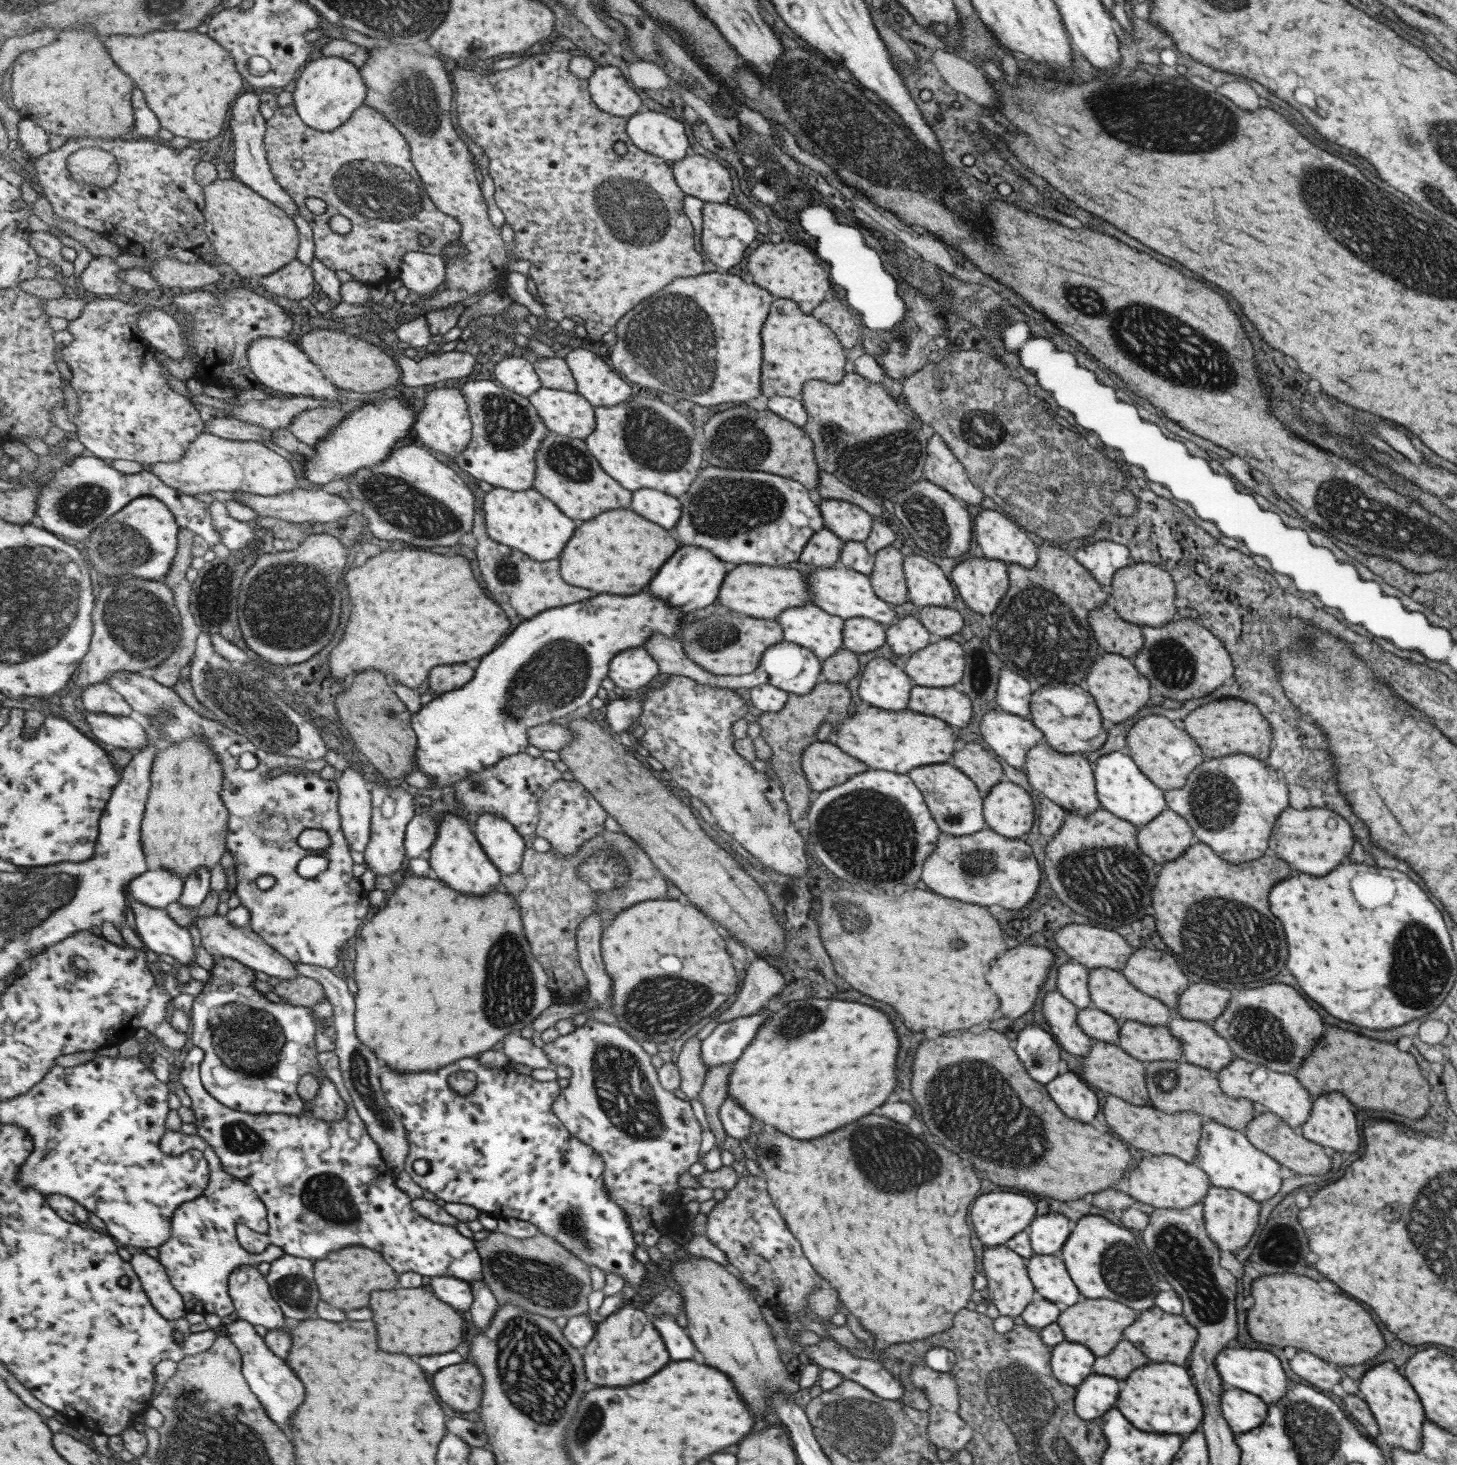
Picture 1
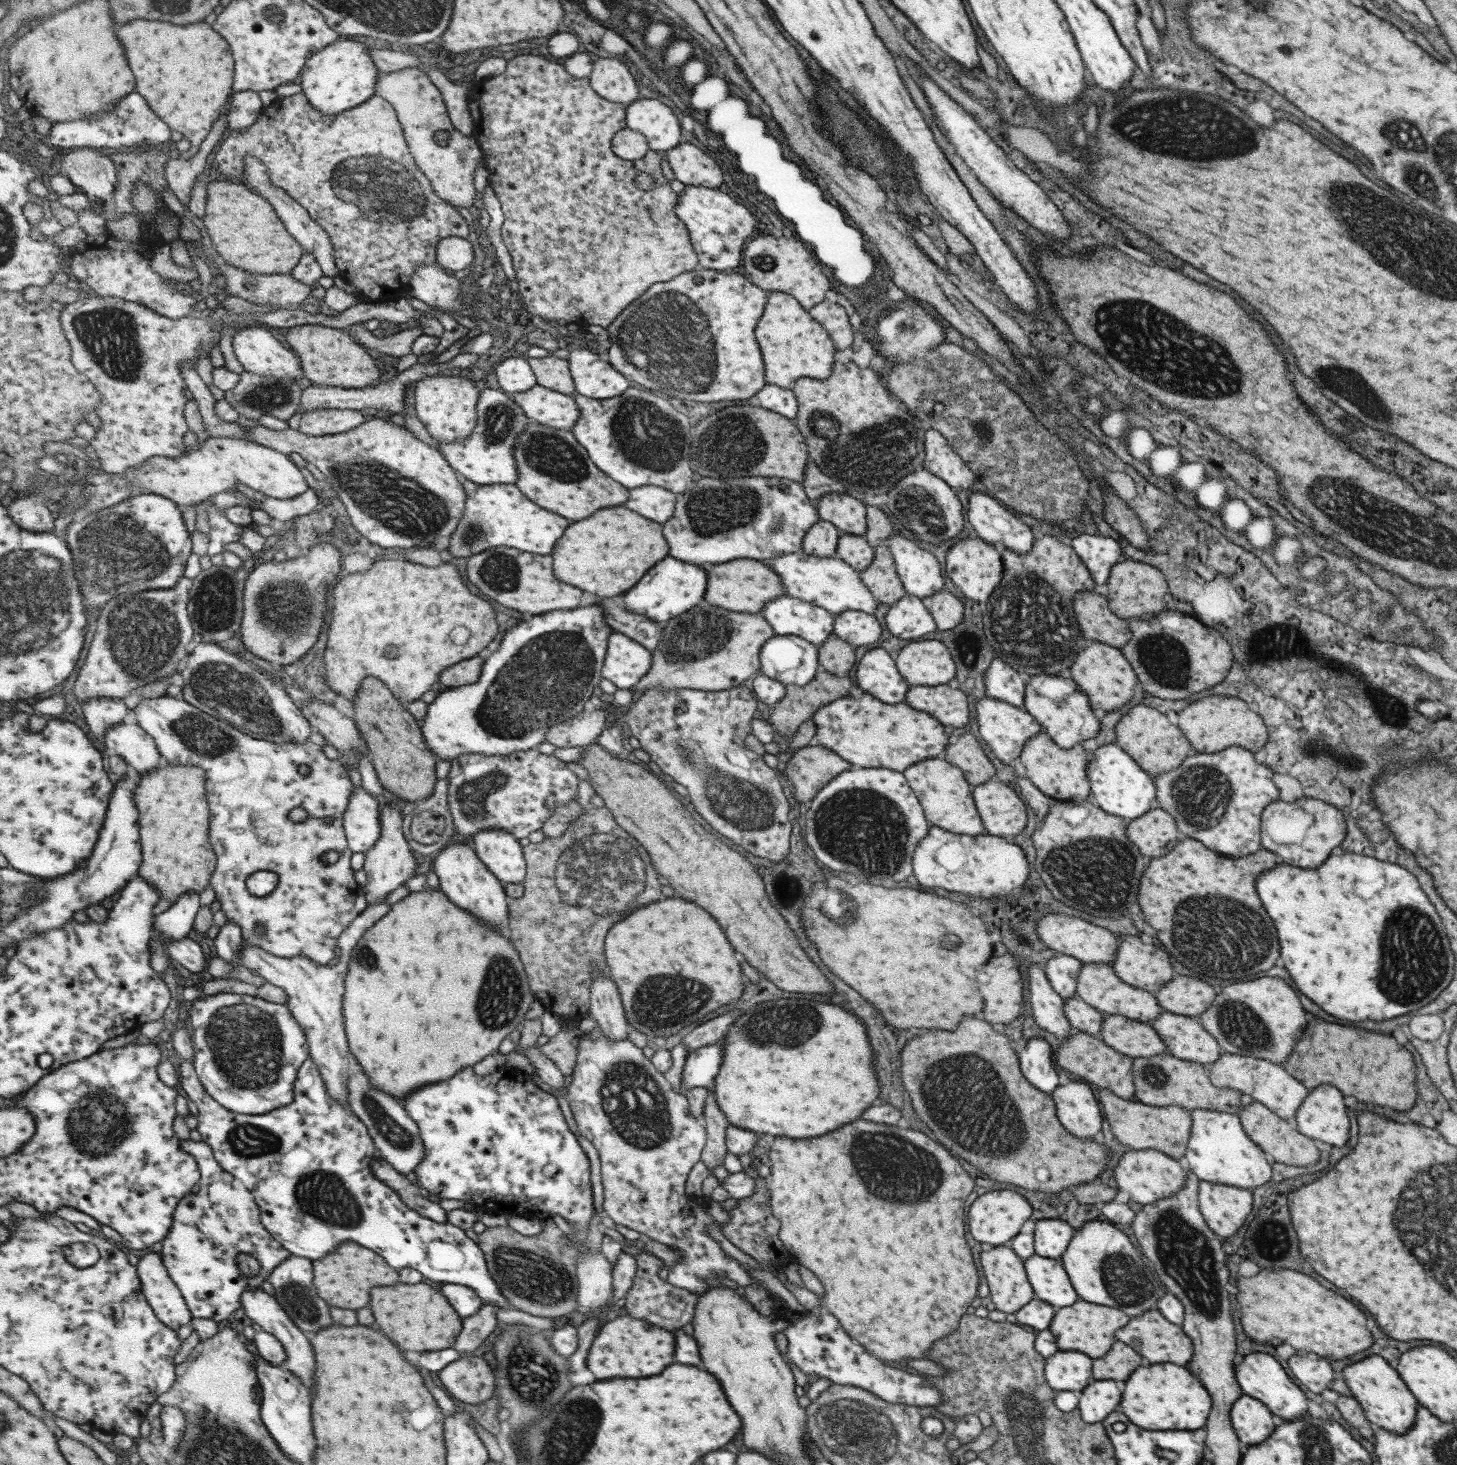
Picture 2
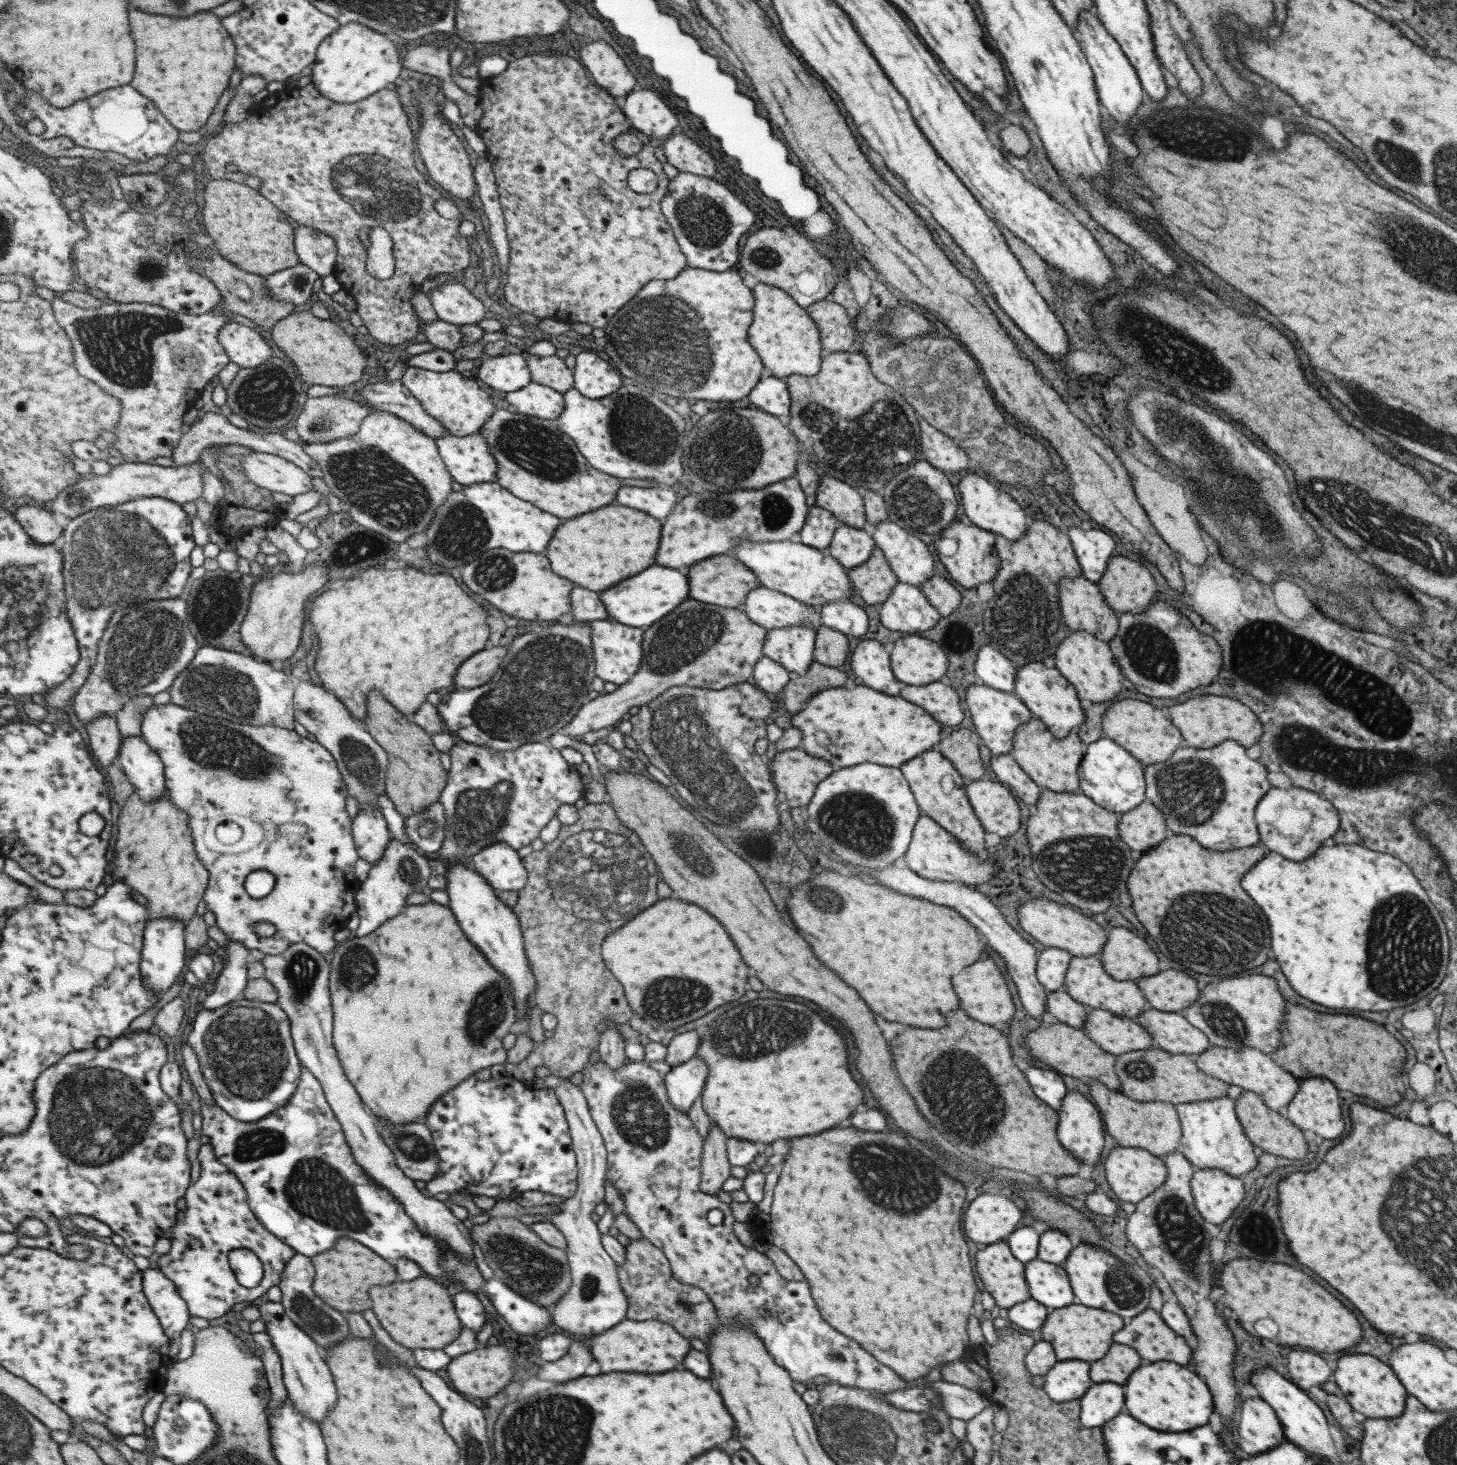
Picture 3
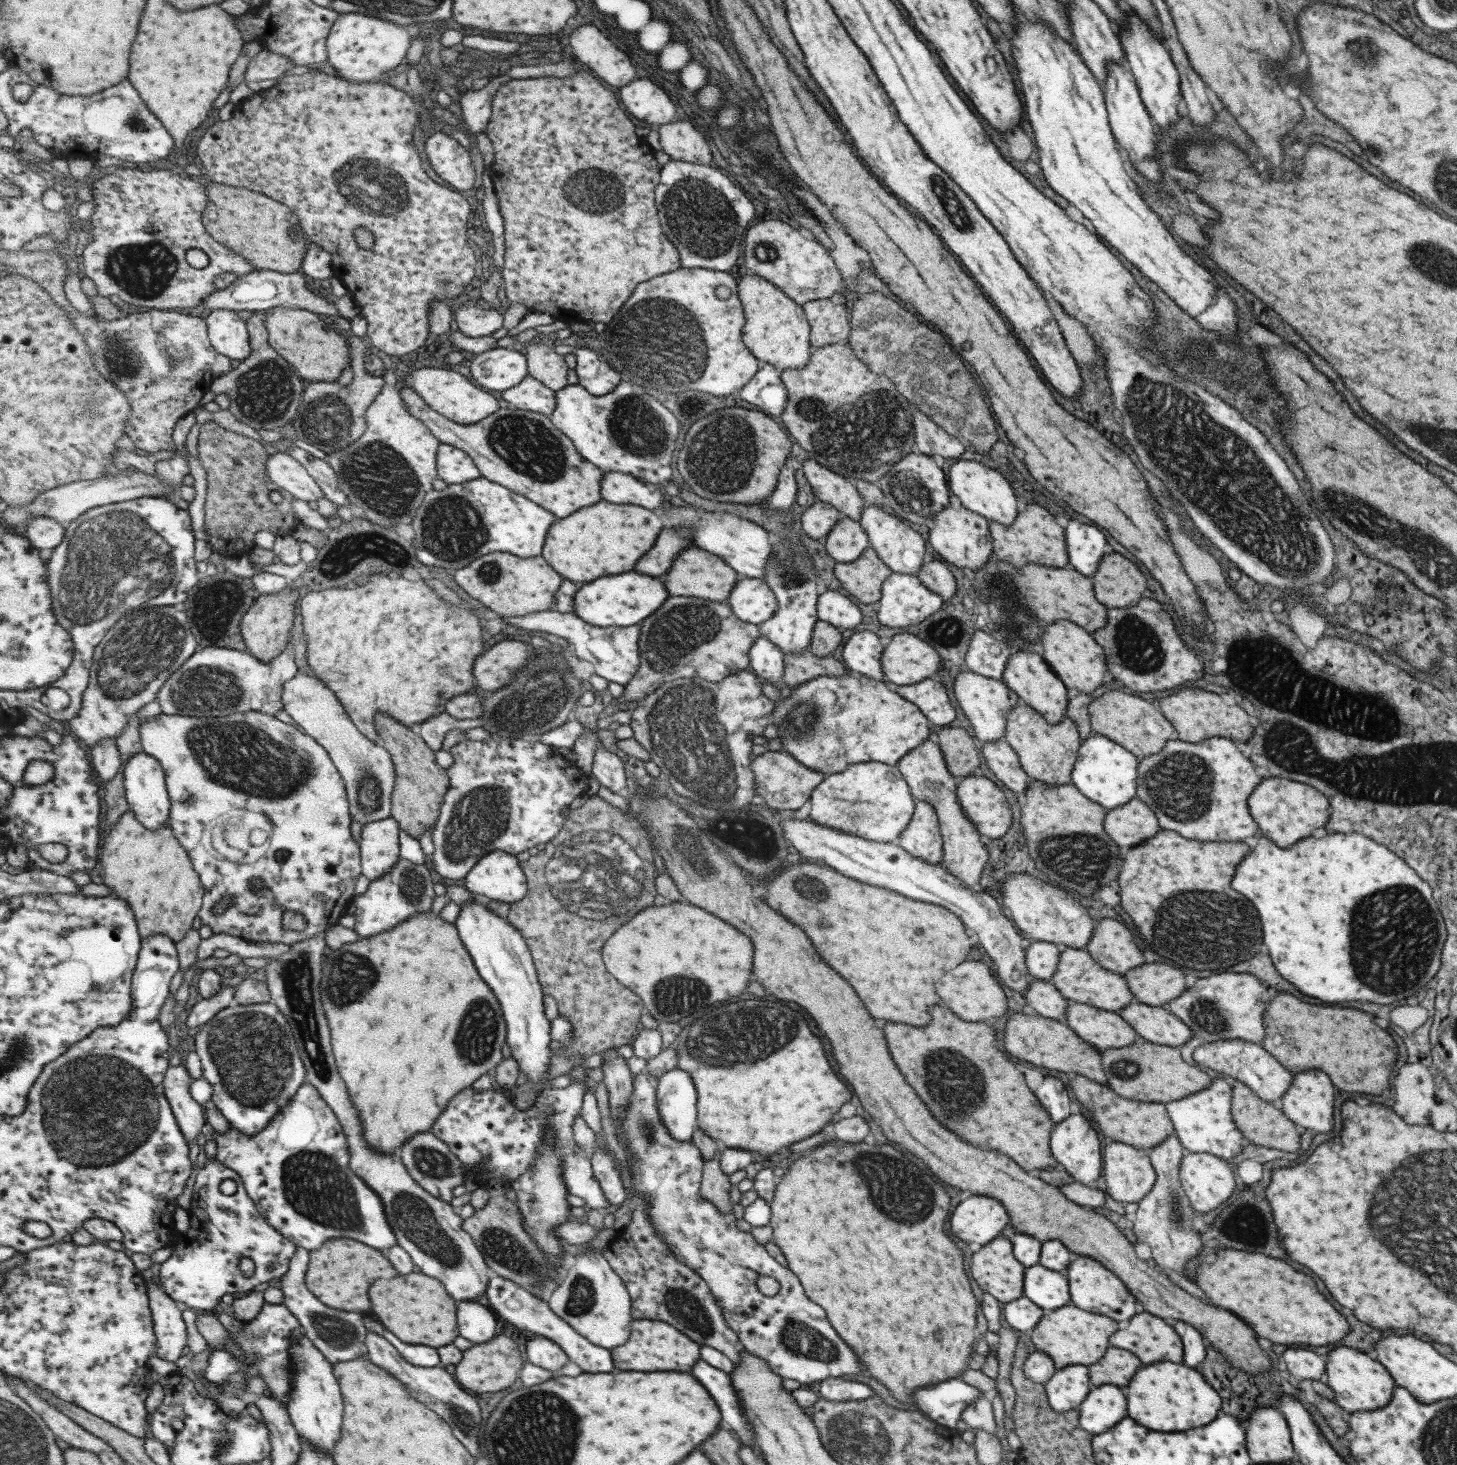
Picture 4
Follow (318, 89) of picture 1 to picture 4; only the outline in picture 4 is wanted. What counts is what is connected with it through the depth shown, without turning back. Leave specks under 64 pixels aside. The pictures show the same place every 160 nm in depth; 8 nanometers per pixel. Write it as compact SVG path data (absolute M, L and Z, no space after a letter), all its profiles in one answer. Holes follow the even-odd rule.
M359 12L341 14L327 39L328 63L337 71L337 76L345 81L355 85L375 83L405 61L411 48L412 35L413 29L385 18L373 18Z

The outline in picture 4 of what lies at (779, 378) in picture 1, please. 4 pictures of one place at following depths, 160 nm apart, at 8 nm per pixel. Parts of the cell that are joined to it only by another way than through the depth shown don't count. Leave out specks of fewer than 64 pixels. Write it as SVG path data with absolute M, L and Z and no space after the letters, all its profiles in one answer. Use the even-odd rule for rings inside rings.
M746 273L739 279L739 298L743 298L745 321L743 344L759 363L767 363L779 371L803 368L810 359L812 348L808 339L810 328L802 312L802 305L795 304L784 292L764 278Z

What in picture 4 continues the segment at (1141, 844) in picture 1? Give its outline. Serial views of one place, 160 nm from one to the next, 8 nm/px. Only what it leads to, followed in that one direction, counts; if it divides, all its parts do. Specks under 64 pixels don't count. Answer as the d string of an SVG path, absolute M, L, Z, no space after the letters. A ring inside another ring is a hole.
M1135 797L1105 815L1105 832L1117 846L1135 846L1159 832L1155 814Z

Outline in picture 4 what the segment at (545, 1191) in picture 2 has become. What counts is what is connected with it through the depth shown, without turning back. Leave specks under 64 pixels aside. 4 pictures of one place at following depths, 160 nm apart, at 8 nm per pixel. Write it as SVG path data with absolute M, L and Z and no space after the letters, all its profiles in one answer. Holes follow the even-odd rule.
M574 1082L561 1088L547 1089L538 1095L536 1103L526 1111L519 1110L512 1101L512 1095L505 1096L505 1088L489 1089L479 1092L472 1086L463 1090L447 1105L442 1116L435 1121L431 1130L438 1138L450 1146L470 1170L476 1170L476 1176L469 1172L472 1179L485 1185L493 1178L504 1176L507 1180L517 1180L536 1164L545 1135L545 1124L555 1127L556 1144L562 1154L563 1174L570 1194L581 1197L593 1209L604 1209L611 1205L606 1199L603 1187L594 1175L594 1166L574 1138L574 1124L582 1113L585 1086ZM486 1162L485 1168L478 1169L478 1164Z

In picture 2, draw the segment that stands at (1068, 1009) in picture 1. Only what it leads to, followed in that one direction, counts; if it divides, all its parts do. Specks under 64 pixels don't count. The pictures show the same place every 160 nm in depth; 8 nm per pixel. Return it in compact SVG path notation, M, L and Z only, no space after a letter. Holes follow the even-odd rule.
M1035 963L1027 968L1027 1000L1033 1014L1031 1018L1039 1029L1053 1034L1061 1042L1068 1039L1072 1029L1063 1016L1064 1000L1055 994L1043 968Z

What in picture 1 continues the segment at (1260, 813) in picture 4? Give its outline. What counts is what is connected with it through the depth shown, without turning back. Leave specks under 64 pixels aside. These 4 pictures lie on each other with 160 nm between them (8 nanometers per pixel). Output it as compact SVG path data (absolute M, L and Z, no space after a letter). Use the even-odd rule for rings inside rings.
M1288 807L1275 819L1273 834L1269 835L1268 853L1277 854L1293 870L1311 876L1329 874L1351 850L1354 841L1349 823L1338 814L1323 807L1309 807L1295 810Z

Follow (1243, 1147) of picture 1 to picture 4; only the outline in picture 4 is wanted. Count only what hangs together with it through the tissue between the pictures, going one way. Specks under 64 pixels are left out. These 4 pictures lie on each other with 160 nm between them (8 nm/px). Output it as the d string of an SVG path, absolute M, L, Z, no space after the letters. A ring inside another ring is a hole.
M1212 1079L1212 1083L1195 1094L1185 1098L1166 1102L1165 1110L1172 1122L1173 1134L1188 1152L1213 1154L1225 1161L1237 1156L1241 1146L1242 1134L1235 1128L1230 1113L1230 1098L1232 1095L1230 1080Z

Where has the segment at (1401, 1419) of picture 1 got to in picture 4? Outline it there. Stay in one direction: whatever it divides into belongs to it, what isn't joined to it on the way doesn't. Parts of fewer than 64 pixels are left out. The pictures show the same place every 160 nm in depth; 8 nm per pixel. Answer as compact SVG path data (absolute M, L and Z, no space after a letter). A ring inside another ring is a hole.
M1343 1346L1329 1352L1323 1382L1334 1392L1334 1403L1349 1413L1383 1408L1391 1400L1395 1387L1391 1376L1383 1370L1383 1366L1379 1366L1379 1362Z

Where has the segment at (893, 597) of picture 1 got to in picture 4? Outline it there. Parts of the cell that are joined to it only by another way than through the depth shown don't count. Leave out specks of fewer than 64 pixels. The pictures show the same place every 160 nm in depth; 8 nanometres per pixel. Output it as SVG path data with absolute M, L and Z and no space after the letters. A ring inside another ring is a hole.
M869 547L853 562L835 563L833 572L841 587L865 605L880 599L881 584L892 573Z

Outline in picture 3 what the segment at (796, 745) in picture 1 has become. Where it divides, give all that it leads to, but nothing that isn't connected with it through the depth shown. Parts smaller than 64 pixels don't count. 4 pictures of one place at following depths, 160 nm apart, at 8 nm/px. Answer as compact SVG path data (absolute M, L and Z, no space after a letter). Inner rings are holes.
M813 661L805 674L788 673L788 681L782 688L783 708L790 715L799 712L816 691L843 687L845 679L841 667L825 666Z

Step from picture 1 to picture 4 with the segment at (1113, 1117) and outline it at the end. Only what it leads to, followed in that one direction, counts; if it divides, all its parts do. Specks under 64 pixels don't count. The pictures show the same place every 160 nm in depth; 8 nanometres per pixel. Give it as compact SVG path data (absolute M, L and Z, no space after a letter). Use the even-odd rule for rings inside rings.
M1070 1075L1067 1082L1068 1087L1073 1092L1073 1096L1080 1102L1083 1108L1089 1112L1089 1120L1095 1122L1099 1132L1104 1137L1109 1137L1115 1142L1147 1150L1152 1146L1157 1146L1163 1142L1170 1134L1173 1134L1173 1126L1164 1103L1139 1102L1121 1098L1108 1086L1101 1086L1081 1075Z

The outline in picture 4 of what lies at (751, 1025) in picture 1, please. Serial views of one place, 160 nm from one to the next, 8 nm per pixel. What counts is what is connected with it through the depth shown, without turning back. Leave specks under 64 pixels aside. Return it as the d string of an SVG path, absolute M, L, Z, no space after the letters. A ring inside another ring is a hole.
M679 1068L660 1079L658 1105L671 1136L680 1141L692 1139L696 1128L696 1090L689 1073Z

